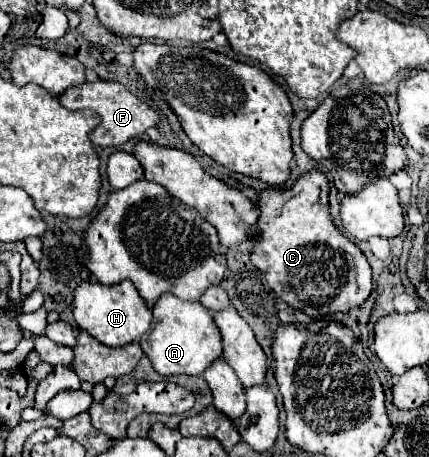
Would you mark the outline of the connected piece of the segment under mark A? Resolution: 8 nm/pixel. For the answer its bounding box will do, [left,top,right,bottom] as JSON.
[148,294,222,376]

